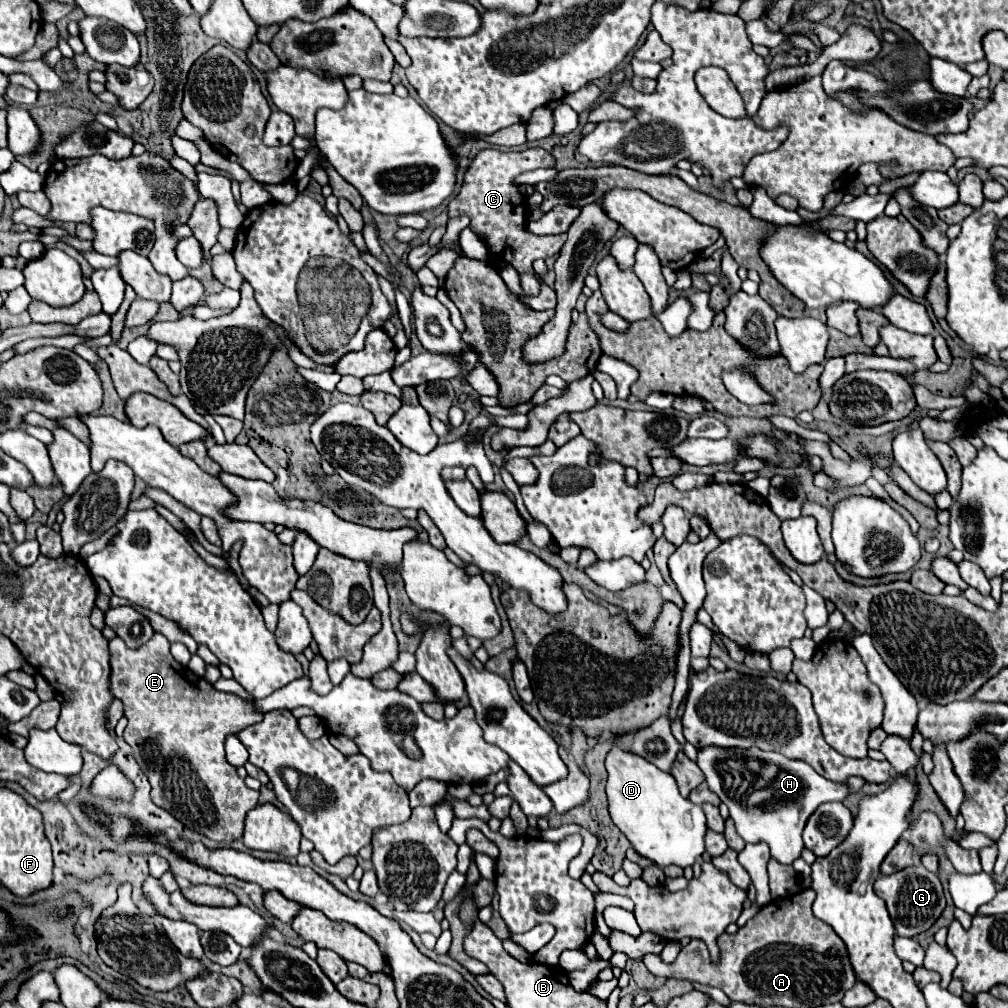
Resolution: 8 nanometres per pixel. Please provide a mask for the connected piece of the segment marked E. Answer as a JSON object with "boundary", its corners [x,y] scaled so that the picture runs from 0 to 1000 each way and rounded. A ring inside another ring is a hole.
{"boundary":[[[153,629],[153,633],[149,637],[145,637],[143,641],[139,643],[127,643],[119,631],[113,631],[109,635],[109,661],[111,661],[111,675],[109,675],[109,685],[113,688],[113,692],[119,692],[123,696],[123,710],[127,712],[127,720],[123,724],[123,734],[129,738],[131,742],[131,750],[133,754],[137,756],[137,760],[141,762],[141,766],[147,770],[149,778],[151,778],[151,794],[153,798],[157,798],[159,802],[163,802],[165,806],[169,806],[171,810],[175,810],[185,821],[190,821],[202,829],[206,829],[208,833],[214,833],[214,835],[232,835],[236,831],[240,831],[240,825],[242,825],[242,812],[246,808],[246,804],[250,804],[254,798],[256,798],[256,786],[254,784],[248,784],[244,778],[242,778],[242,772],[236,770],[234,762],[224,754],[224,746],[222,746],[222,734],[226,728],[230,726],[238,726],[240,722],[248,720],[248,718],[254,718],[260,714],[260,706],[254,706],[254,700],[252,700],[252,694],[248,692],[238,692],[230,687],[218,687],[214,685],[204,673],[198,673],[194,671],[190,665],[187,665],[185,661],[177,659],[175,655],[171,655],[169,647],[167,647],[167,641],[169,637],[161,631],[161,629]]]}

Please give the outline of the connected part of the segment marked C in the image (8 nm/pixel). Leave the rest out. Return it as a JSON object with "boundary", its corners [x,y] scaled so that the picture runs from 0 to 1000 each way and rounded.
{"boundary":[[[522,147],[518,151],[498,151],[498,149],[476,149],[466,163],[456,192],[444,202],[444,216],[464,214],[466,228],[480,236],[484,244],[484,262],[496,266],[512,266],[516,270],[518,290],[522,294],[532,294],[536,290],[534,272],[528,266],[528,260],[534,256],[546,256],[556,250],[562,240],[562,232],[558,234],[532,234],[524,230],[524,198],[510,183],[510,177],[532,169],[532,167],[550,167],[552,159],[540,147]]]}

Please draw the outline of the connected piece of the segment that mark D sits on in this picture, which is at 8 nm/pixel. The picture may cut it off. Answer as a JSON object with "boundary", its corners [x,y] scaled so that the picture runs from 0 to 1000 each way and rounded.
{"boundary":[[[609,740],[601,750],[601,788],[609,817],[621,827],[633,847],[659,861],[663,857],[687,859],[698,845],[700,812],[692,798],[677,792],[665,766],[657,766],[647,756]]]}

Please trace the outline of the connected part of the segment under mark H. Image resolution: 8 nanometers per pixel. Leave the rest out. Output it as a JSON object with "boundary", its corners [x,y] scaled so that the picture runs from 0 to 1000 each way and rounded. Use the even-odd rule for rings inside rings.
{"boundary":[[[710,742],[692,744],[692,762],[700,770],[700,778],[722,800],[732,827],[740,835],[760,835],[766,851],[776,857],[786,857],[796,845],[796,821],[804,808],[817,796],[835,796],[843,790],[839,776],[827,778],[813,770],[804,758],[784,754],[770,746],[756,746],[754,742]]]}

